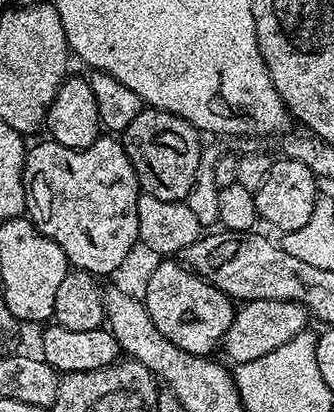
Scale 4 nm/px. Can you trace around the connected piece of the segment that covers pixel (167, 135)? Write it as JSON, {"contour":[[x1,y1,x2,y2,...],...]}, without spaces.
{"contour":[[148,106,125,128,120,139,145,195,164,201,185,201,195,182,203,149,196,128,178,115]]}

